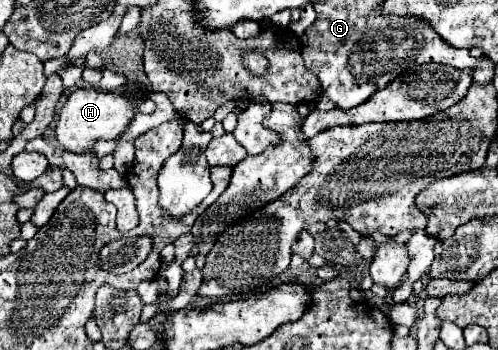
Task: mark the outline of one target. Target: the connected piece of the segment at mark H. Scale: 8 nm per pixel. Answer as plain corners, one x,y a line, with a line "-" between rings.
84,85
72,91
60,109
56,119
56,139
72,153
86,153
96,141
118,139
118,135
128,129
134,115
136,113
130,99
110,91
100,91
92,85

